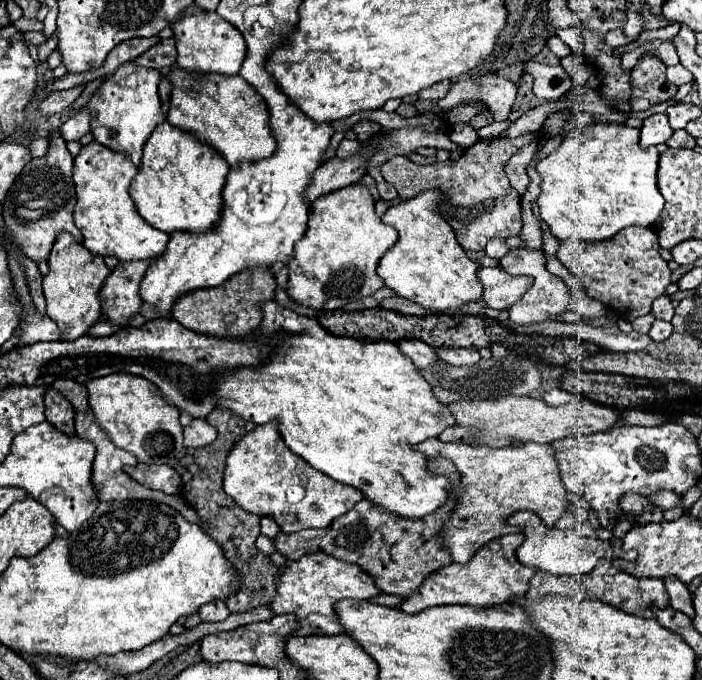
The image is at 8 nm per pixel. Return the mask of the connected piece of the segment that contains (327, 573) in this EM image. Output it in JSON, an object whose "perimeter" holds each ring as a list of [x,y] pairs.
{"perimeter":[[[323,552],[305,554],[301,560],[287,560],[283,568],[279,568],[277,578],[277,594],[269,608],[275,614],[295,614],[299,620],[299,626],[303,634],[339,634],[343,632],[341,624],[335,616],[335,602],[343,598],[359,598],[367,600],[371,596],[377,596],[379,588],[375,586],[373,578],[365,574],[357,564],[347,564],[343,560],[335,560],[333,556],[327,556]]]}

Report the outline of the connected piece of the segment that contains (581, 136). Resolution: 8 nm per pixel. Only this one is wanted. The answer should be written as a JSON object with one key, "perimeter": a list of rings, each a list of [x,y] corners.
{"perimeter":[[[593,122],[583,126],[579,134],[569,134],[561,146],[541,160],[535,170],[541,176],[541,194],[537,198],[541,218],[559,240],[607,240],[627,226],[651,226],[663,210],[663,196],[657,188],[659,150],[643,150],[639,146],[639,130],[617,122]]]}

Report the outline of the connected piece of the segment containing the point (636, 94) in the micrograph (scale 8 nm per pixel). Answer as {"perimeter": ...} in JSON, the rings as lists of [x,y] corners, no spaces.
{"perimeter":[[[645,56],[631,70],[631,108],[635,112],[649,110],[677,94],[677,86],[665,80],[665,64],[653,56]]]}

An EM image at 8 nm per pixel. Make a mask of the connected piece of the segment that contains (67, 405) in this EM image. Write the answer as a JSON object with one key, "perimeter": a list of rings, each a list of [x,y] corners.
{"perimeter":[[[47,388],[45,390],[45,416],[47,420],[57,426],[61,432],[73,436],[75,434],[75,426],[73,426],[73,418],[75,418],[75,408],[71,406],[71,402],[57,392],[55,388]]]}

